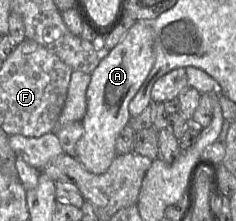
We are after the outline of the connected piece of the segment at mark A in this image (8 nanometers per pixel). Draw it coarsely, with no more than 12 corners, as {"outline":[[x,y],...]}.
{"outline":[[136,21],[92,72],[76,158],[106,172],[154,63]]}

